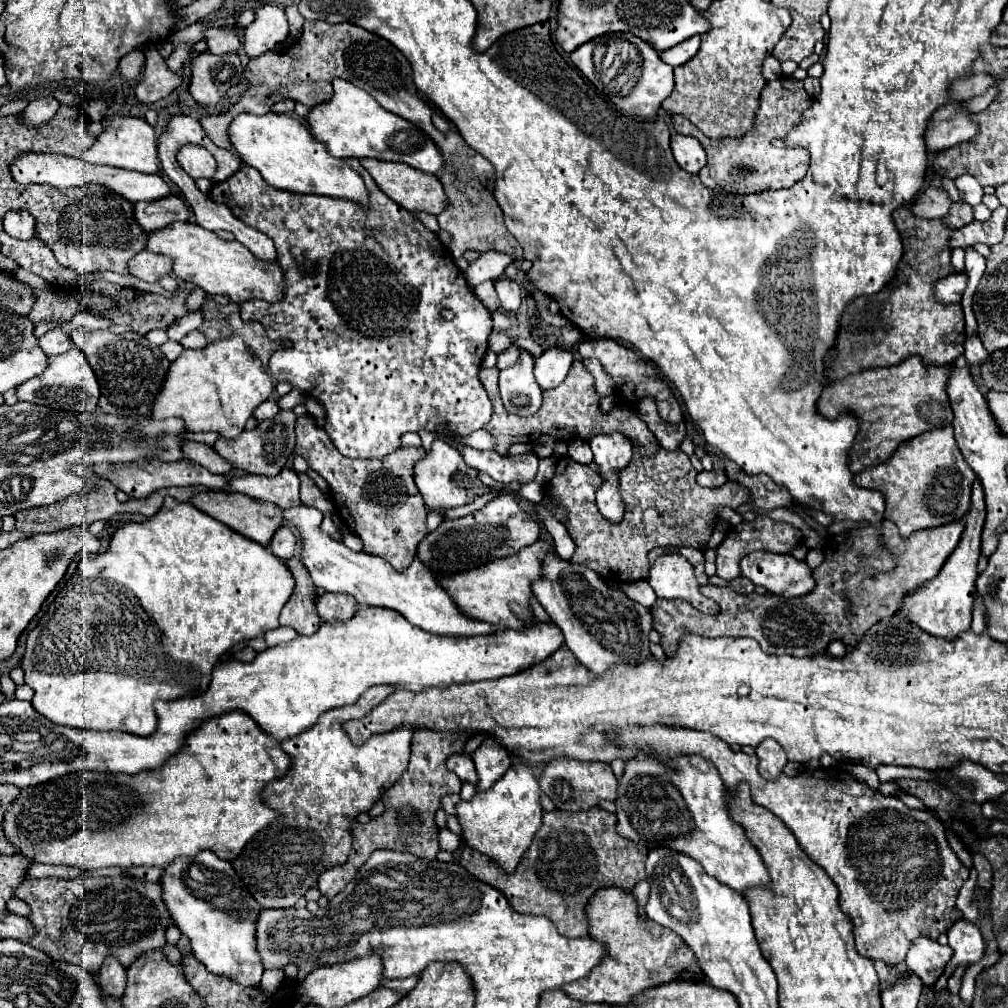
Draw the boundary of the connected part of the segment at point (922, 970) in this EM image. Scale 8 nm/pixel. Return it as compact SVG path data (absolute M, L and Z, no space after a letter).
M917 937L917 941L913 941L905 957L905 965L925 985L933 985L939 979L939 975L943 973L951 955L953 955L953 949L949 945L939 945L937 941L929 937Z

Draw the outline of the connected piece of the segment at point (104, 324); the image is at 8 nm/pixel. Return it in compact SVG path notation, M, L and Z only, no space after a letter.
M79 311L75 314L75 317L69 322L65 322L59 327L63 329L64 332L70 334L74 330L82 327L89 330L97 330L97 329L107 329L112 325L109 319L103 319L101 317L95 317L91 313L85 311Z

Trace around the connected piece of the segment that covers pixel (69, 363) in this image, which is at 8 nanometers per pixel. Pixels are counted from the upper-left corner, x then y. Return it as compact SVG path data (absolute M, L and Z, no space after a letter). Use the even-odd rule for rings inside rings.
M73 347L67 353L49 357L49 367L39 377L33 377L31 381L25 381L17 387L17 399L27 401L27 403L45 405L51 409L61 409L61 411L91 413L97 409L99 385L97 385L97 379L93 375L93 369L87 357L81 353L81 349ZM77 391L81 391L81 395L77 395Z

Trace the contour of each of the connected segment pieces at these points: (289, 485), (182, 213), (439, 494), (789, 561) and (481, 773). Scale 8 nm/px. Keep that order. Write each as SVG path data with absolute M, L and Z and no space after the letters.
M283 469L277 477L265 477L265 475L245 475L245 477L233 477L229 481L229 487L237 493L245 493L253 499L271 501L281 509L291 509L299 505L299 477L295 471Z
M169 195L159 201L139 201L135 203L135 219L147 231L165 229L175 221L189 221L191 211L185 201L177 195Z
M435 441L431 447L431 453L427 453L417 465L415 465L415 483L417 489L421 491L425 505L429 511L439 511L445 513L449 509L457 509L463 505L469 505L475 501L475 495L471 491L485 491L485 493L495 493L495 489L487 487L479 479L479 471L469 467L461 453L453 447L449 447L445 441Z
M753 551L745 559L741 559L741 571L747 579L751 579L755 585L763 585L769 593L781 595L785 599L789 597L803 597L805 593L811 593L815 589L815 579L805 561L797 561L793 555L777 555L767 551Z
M485 737L483 743L471 753L475 769L477 769L477 791L489 789L495 785L495 781L501 779L501 775L511 767L511 757L503 749L503 745L497 741L497 737Z

